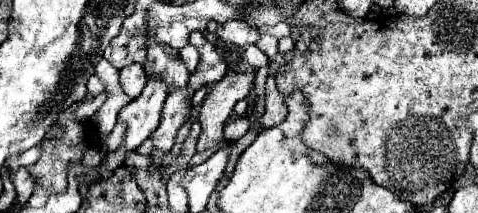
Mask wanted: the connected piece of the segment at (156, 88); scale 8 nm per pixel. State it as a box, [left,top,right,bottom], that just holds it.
[106,78,168,170]

